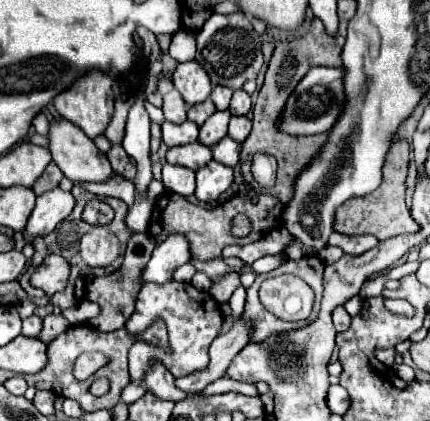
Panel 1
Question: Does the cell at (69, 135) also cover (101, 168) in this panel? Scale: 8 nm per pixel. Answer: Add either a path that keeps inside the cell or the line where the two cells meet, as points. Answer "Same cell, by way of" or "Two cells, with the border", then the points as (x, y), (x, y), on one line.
Same cell, by way of (72, 156), (94, 170)

